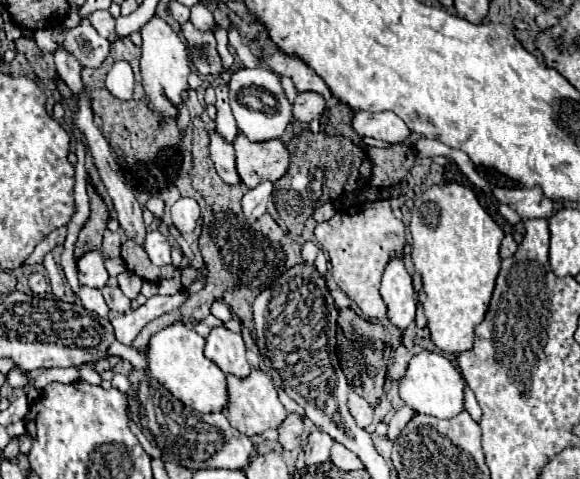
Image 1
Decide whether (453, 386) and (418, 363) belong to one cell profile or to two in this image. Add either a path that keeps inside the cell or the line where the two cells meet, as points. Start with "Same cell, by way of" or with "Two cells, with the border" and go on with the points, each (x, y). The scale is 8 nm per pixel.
Same cell, by way of (441, 378)

